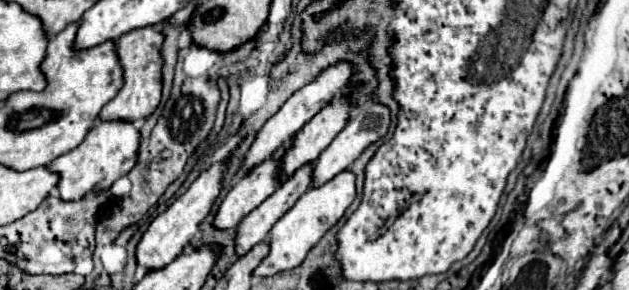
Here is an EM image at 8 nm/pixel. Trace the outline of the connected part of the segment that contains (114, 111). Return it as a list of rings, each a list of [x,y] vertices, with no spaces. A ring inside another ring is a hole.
[[[151,26],[133,30],[115,40],[115,48],[119,54],[119,64],[123,66],[123,88],[119,94],[99,112],[99,120],[123,120],[135,122],[147,118],[155,112],[161,100],[161,56],[159,48],[163,44],[163,34],[153,30]]]

